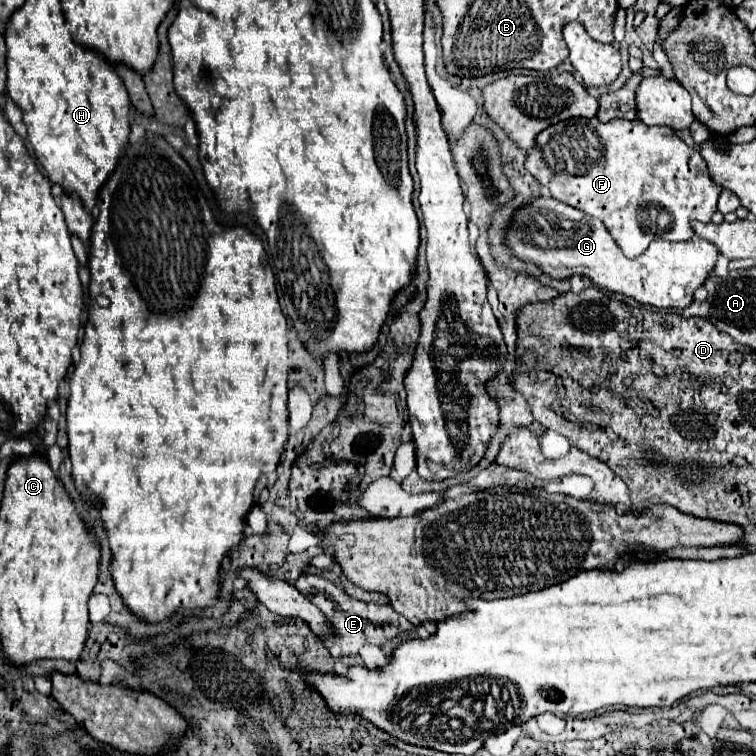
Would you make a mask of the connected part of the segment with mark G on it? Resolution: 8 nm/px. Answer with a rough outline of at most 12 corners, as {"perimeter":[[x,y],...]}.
{"perimeter":[[533,197],[505,231],[551,279],[685,309],[719,257],[653,241],[627,259],[599,219]]}

